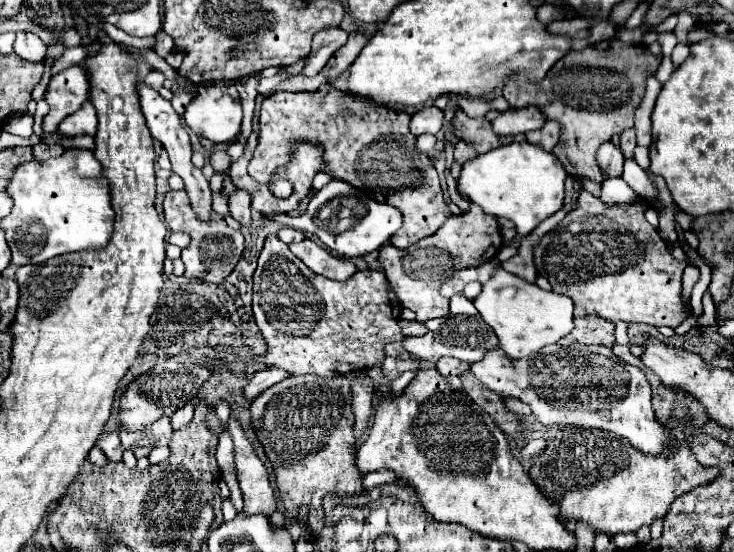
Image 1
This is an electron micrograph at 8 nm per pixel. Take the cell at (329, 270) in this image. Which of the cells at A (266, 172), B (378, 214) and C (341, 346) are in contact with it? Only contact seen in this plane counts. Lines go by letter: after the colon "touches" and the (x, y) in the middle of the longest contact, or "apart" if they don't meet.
A: apart
B: touches (334, 253)
C: touches (316, 272)

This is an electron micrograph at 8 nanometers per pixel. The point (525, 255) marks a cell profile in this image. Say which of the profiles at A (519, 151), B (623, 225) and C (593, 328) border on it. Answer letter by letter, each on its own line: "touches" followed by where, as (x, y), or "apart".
A: touches (518, 250)
B: touches (532, 256)
C: apart

